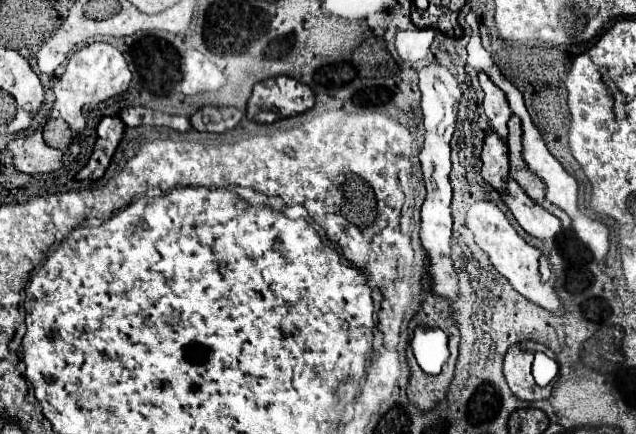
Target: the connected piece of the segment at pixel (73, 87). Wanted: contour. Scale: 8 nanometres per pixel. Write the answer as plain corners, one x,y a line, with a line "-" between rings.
91,43
79,51
75,51
65,67
65,73
55,83
55,105
51,109
51,117
59,117
71,125
75,133
85,129
89,109
97,107
109,97
123,93
129,87
131,71
125,63
125,57
119,49
111,47
109,43

